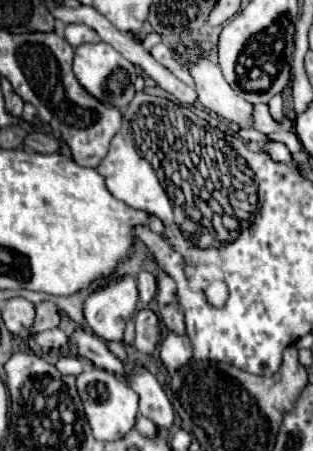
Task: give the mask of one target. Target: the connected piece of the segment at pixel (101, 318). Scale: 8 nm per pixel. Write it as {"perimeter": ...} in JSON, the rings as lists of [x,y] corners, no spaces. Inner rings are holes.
{"perimeter":[[[125,276],[119,282],[109,282],[85,300],[85,320],[99,338],[123,340],[125,324],[135,316],[137,306],[137,284],[131,276]]]}

